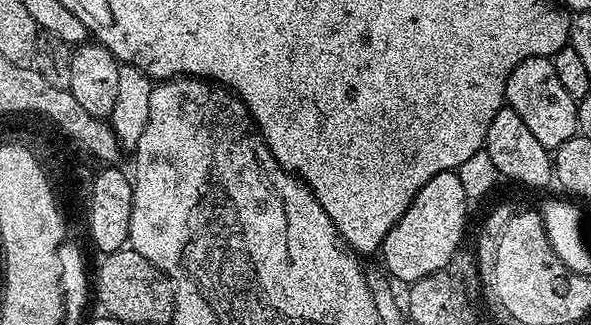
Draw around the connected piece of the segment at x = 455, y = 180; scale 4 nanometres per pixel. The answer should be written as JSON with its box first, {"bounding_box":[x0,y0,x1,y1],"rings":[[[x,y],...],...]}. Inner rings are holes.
{"bounding_box":[381,170,469,285],"rings":[[[458,170],[437,173],[429,181],[425,181],[423,188],[413,197],[409,209],[389,229],[389,233],[383,238],[381,256],[383,255],[382,266],[392,280],[400,279],[403,285],[410,285],[421,281],[421,277],[429,277],[429,273],[437,273],[448,266],[447,262],[459,251],[463,243],[463,234],[467,231],[467,207],[469,200],[465,197],[465,188],[461,185],[461,177]]]}

